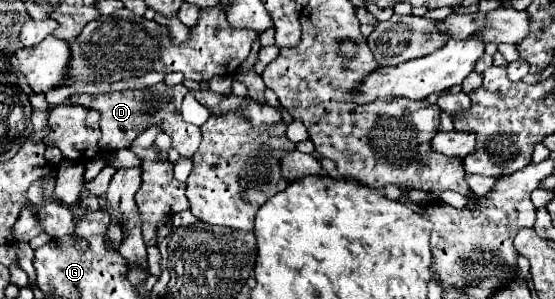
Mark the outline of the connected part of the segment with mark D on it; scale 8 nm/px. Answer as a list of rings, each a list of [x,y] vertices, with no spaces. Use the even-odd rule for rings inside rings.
[[[161,82],[157,86],[143,90],[123,90],[123,92],[107,92],[107,94],[73,94],[71,104],[87,106],[101,112],[103,134],[99,138],[99,148],[103,152],[117,152],[121,148],[131,148],[131,142],[139,136],[139,130],[143,130],[143,126],[149,126],[151,122],[159,122],[159,126],[163,126],[163,132],[171,136],[171,146],[181,156],[191,158],[200,146],[202,133],[200,127],[187,123],[181,118],[181,102],[189,92],[191,90],[183,84],[167,86],[165,82]]]

